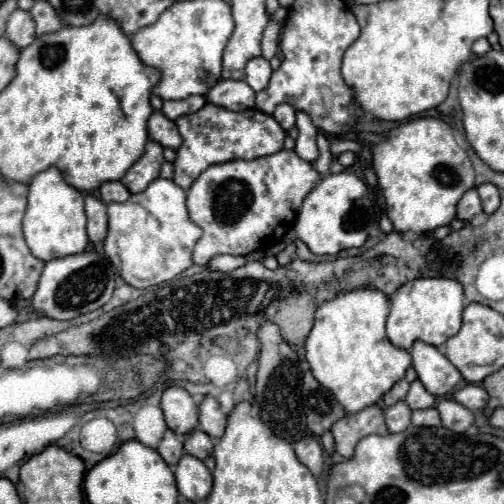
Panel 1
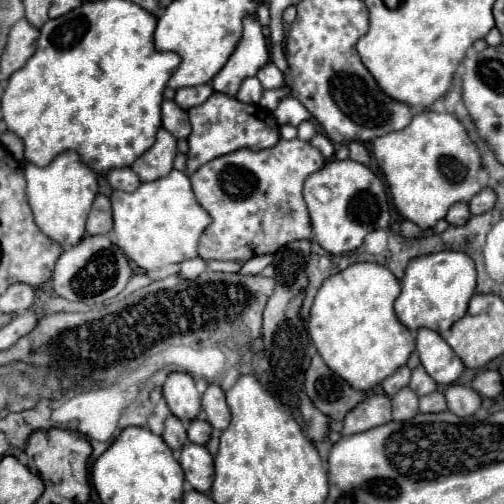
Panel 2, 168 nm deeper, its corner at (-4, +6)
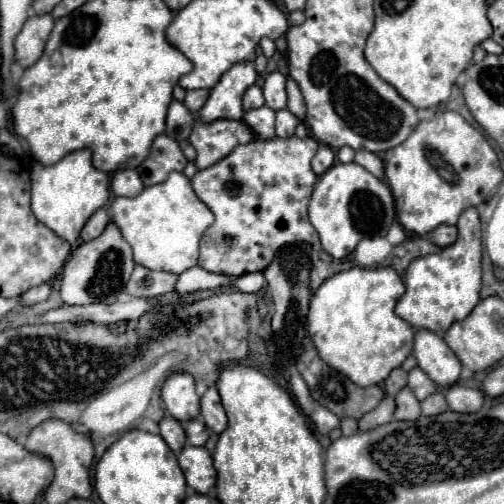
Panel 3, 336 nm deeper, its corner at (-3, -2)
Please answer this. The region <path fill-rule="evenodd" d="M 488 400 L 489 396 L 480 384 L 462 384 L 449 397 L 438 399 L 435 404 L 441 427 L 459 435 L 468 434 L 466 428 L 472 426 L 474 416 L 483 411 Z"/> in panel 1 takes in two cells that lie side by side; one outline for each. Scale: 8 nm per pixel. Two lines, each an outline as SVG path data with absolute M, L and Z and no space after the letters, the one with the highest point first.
M469 383L459 386L451 393L450 397L451 400L455 400L455 402L476 413L481 413L489 400L483 386Z
M450 396L438 399L435 407L440 415L441 427L459 435L468 434L469 430L466 428L472 426L474 416L477 416L476 412L468 410L467 407L455 402L455 400L451 400Z

